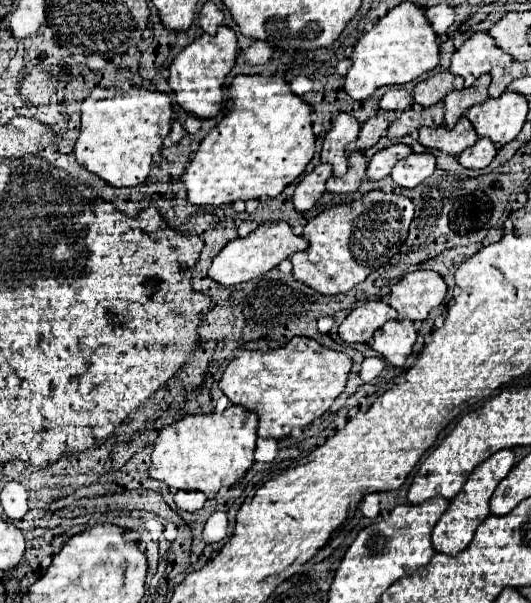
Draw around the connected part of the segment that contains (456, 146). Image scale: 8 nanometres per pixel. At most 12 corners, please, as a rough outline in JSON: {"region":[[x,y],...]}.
{"region":[[463,116],[453,130],[421,128],[419,142],[459,156],[477,142]]}

